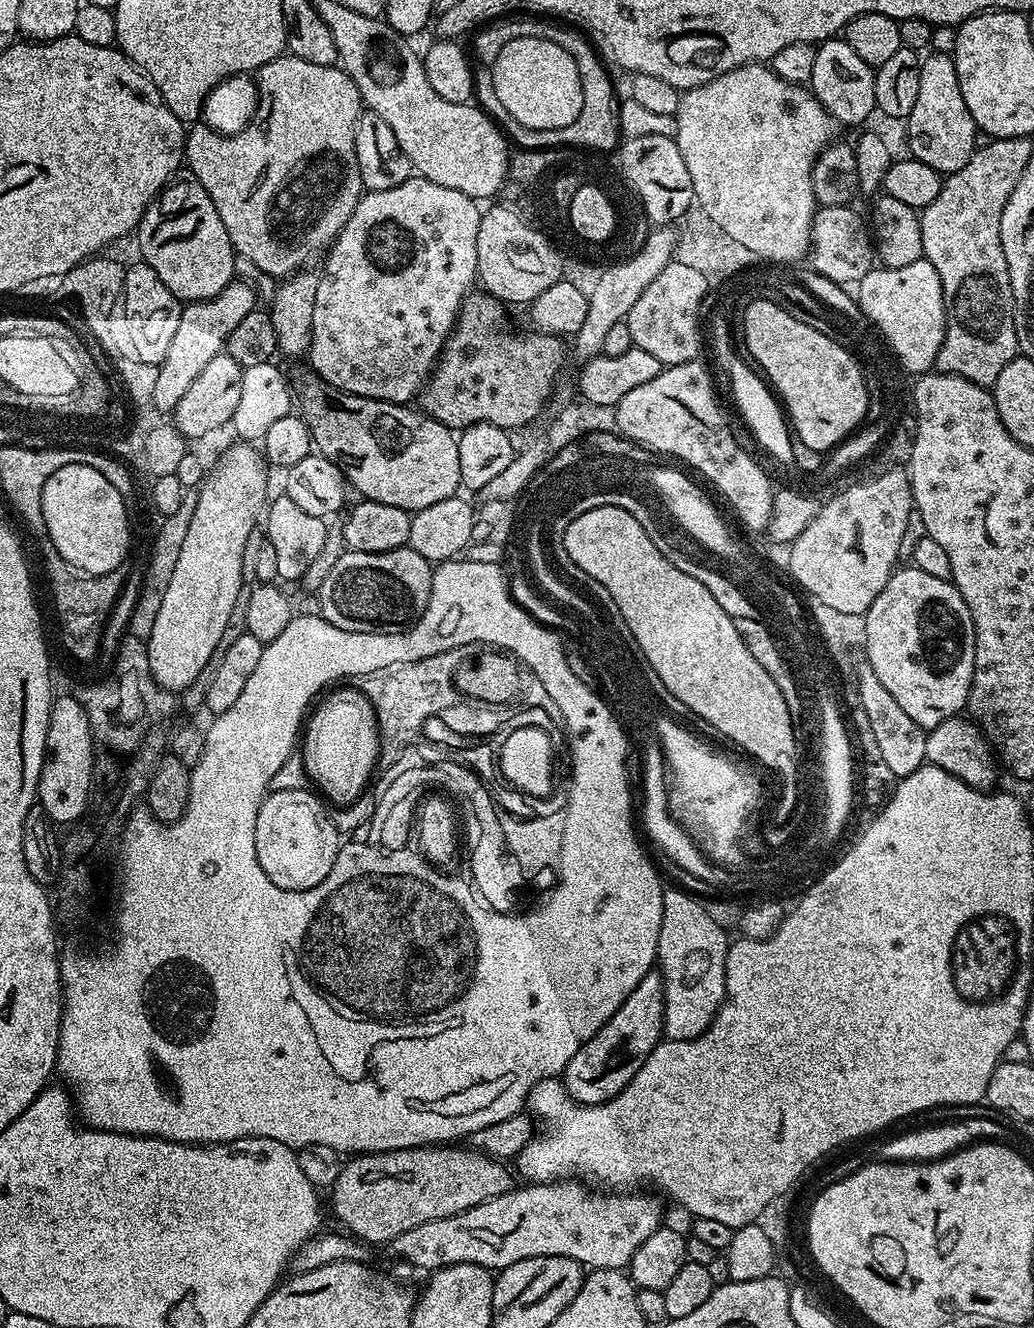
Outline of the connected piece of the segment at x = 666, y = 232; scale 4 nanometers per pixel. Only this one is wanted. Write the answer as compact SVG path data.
M660 226L652 231L647 233L644 245L638 251L620 263L609 264L599 273L601 276L593 282L592 288L590 287L587 293L588 304L584 306L586 318L582 328L574 335L576 352L584 356L583 358L601 355L602 342L607 332L618 322L628 319L630 306L638 302L642 290L646 290L650 282L661 279L665 275L665 268L673 263L678 241L677 233L672 233L673 229L668 226Z

